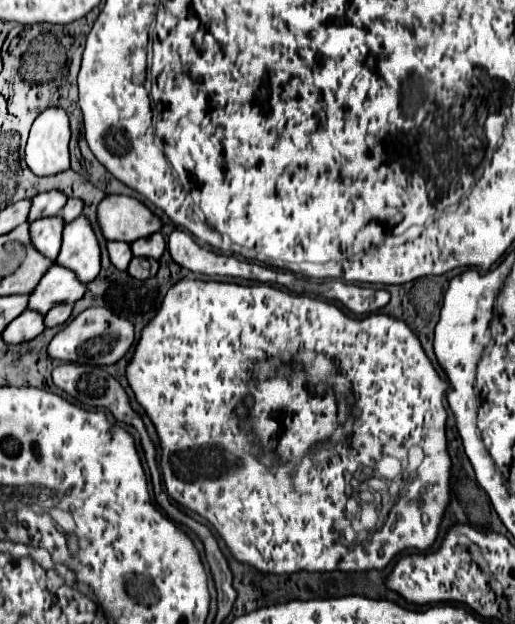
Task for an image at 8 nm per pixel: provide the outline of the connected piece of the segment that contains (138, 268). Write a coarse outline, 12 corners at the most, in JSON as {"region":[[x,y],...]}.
{"region":[[132,258],[128,274],[140,280],[150,276],[146,258]]}

